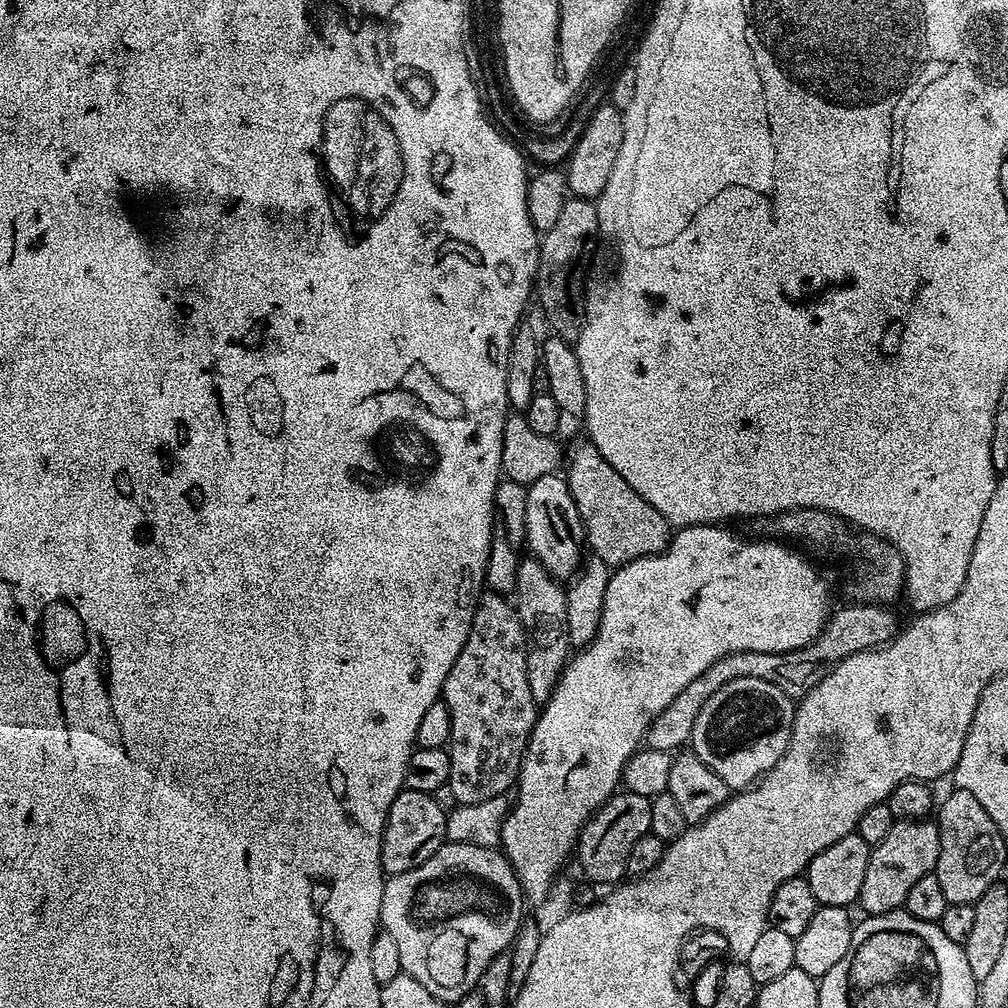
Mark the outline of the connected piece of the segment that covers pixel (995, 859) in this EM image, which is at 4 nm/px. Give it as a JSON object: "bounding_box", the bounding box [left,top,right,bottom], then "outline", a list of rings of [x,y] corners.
{"bounding_box":[934,788,1006,905],"outline":[[[961,788],[952,790],[952,793],[941,804],[939,801],[938,816],[939,812],[940,853],[934,871],[938,883],[942,886],[942,894],[946,894],[949,904],[975,905],[976,900],[982,898],[982,894],[986,894],[986,890],[1001,879],[1000,871],[1004,868],[1004,852],[1006,852],[1002,834],[998,830],[998,826],[994,826],[994,818],[990,818],[990,814],[986,814],[986,810],[982,810],[978,798],[974,798],[974,794]]]}

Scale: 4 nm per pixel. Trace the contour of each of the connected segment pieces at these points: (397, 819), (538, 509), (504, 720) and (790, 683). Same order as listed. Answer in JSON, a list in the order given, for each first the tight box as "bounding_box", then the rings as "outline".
[{"bounding_box":[382,790,447,876],"outline":[[[401,790],[390,806],[382,842],[382,866],[388,876],[422,866],[446,842],[447,815],[432,794]]]},{"bounding_box":[526,474,586,582],"outline":[[[557,474],[538,478],[538,482],[527,485],[526,498],[526,548],[529,553],[554,579],[561,582],[571,581],[580,571],[586,559],[584,523],[578,514],[578,506],[568,489],[567,479]]]},{"bounding_box":[442,591,538,805],"outline":[[[485,591],[476,603],[466,646],[462,646],[458,662],[450,666],[442,693],[444,705],[450,710],[450,738],[446,745],[450,758],[450,778],[447,784],[454,790],[457,805],[485,802],[488,798],[503,796],[515,785],[516,777],[520,774],[520,764],[538,715],[538,705],[530,694],[530,682],[526,678],[527,645],[524,627],[513,601],[499,592]]]},{"bounding_box":[646,602,898,753],"outline":[[[859,602],[848,604],[845,608],[837,607],[829,615],[823,630],[806,647],[793,652],[732,652],[728,656],[718,658],[714,666],[710,666],[654,722],[646,733],[647,747],[663,752],[675,753],[683,749],[691,741],[694,722],[698,714],[702,714],[702,706],[710,702],[710,694],[718,694],[726,682],[734,682],[734,678],[762,678],[762,682],[770,682],[778,686],[786,695],[793,698],[805,696],[818,681],[826,675],[835,664],[842,663],[850,654],[865,652],[871,648],[879,648],[888,643],[898,631],[896,616],[891,607],[875,602]]]}]

